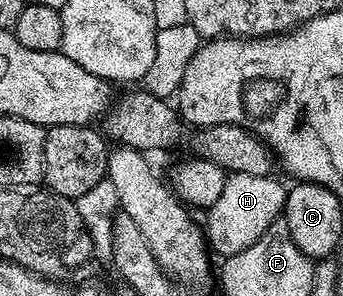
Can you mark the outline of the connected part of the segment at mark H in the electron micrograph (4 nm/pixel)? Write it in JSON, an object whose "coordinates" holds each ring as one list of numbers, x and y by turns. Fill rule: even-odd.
{"coordinates":[[245,172,231,173,222,186,222,194,206,209,206,239,209,249,220,258,247,250,263,236,283,213,287,187,272,176,255,176]]}

